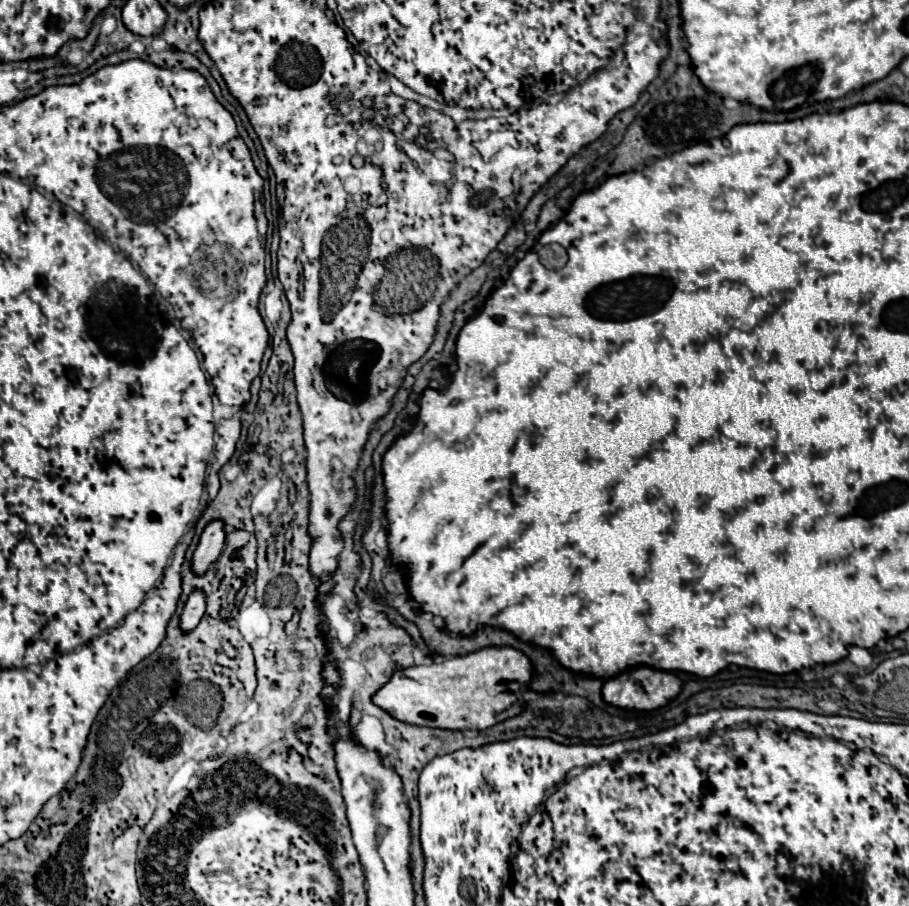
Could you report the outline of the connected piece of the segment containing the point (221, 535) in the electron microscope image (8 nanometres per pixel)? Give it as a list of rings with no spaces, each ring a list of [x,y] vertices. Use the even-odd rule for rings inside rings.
[[[212,520],[200,536],[198,548],[196,548],[194,558],[192,558],[192,570],[196,574],[204,574],[218,560],[218,556],[222,554],[224,542],[226,542],[224,522],[222,520]]]

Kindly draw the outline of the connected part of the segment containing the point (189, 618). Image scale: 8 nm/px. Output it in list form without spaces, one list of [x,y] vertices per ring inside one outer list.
[[[194,590],[182,610],[182,616],[180,616],[180,626],[188,632],[192,628],[196,628],[196,624],[200,622],[200,618],[204,616],[206,612],[206,594],[202,590]]]

